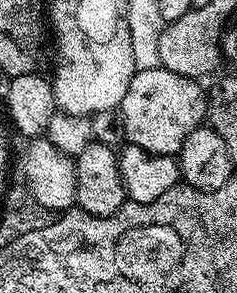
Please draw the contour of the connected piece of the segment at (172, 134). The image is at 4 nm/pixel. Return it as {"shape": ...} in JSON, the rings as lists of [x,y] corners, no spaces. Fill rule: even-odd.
{"shape":[[[163,68],[137,70],[118,107],[124,138],[152,155],[179,155],[186,136],[202,125],[208,113],[206,90],[200,85],[197,79],[178,76],[178,72]]]}

